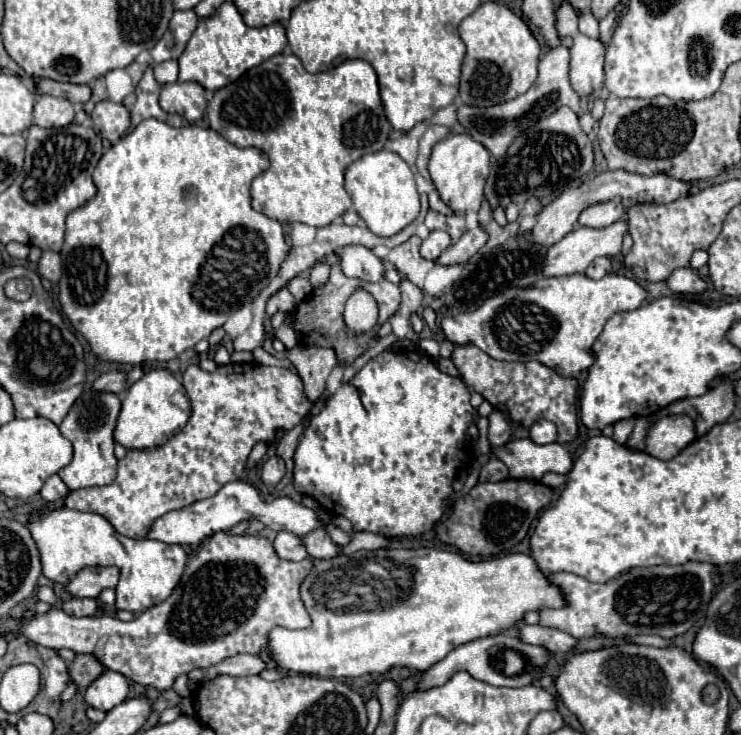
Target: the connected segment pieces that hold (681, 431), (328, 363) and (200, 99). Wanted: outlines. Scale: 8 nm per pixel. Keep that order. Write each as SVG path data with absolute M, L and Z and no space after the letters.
M665 416L651 424L647 432L645 452L669 460L675 458L689 442L695 440L695 426L689 416Z
M295 346L293 350L285 352L285 356L291 360L295 370L299 372L303 384L305 384L305 396L309 402L317 402L321 394L325 392L325 382L331 370L337 366L335 350L331 348L305 348Z
M173 82L161 88L159 104L165 112L177 112L189 122L197 122L205 114L205 88L197 82Z

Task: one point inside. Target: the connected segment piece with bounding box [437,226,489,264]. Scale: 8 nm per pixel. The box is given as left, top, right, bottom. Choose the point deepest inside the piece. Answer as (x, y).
(473, 240)

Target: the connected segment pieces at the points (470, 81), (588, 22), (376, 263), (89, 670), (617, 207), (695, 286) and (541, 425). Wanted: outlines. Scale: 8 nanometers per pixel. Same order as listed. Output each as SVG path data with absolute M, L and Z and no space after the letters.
M485 2L459 24L459 34L467 46L461 68L459 96L467 106L495 106L521 96L537 80L541 46L531 28L509 6Z
M591 14L579 18L579 30L581 30L583 34L587 34L587 36L599 40L599 28L597 28L597 24L595 24L595 20L593 20Z
M345 246L341 252L341 270L349 278L359 278L365 282L379 282L385 276L383 260L377 258L365 246Z
M77 654L75 662L69 668L69 676L71 680L83 690L87 688L99 674L103 672L103 664L97 662L95 656L87 656L87 654Z
M615 198L615 200L595 204L595 206L589 206L587 210L583 210L579 216L579 224L589 226L589 228L605 228L605 226L611 226L613 222L621 220L623 216L625 216L625 208L623 208L621 200Z
M677 268L669 276L667 284L677 294L703 294L707 290L707 282L691 268Z
M537 420L531 426L529 434L531 434L531 440L537 442L537 444L551 444L551 442L557 440L557 428L549 420Z

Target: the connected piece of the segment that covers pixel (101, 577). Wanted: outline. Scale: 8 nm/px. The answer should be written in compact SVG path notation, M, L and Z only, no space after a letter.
M83 568L75 580L67 584L67 592L75 598L97 598L105 588L115 588L119 582L117 568Z

